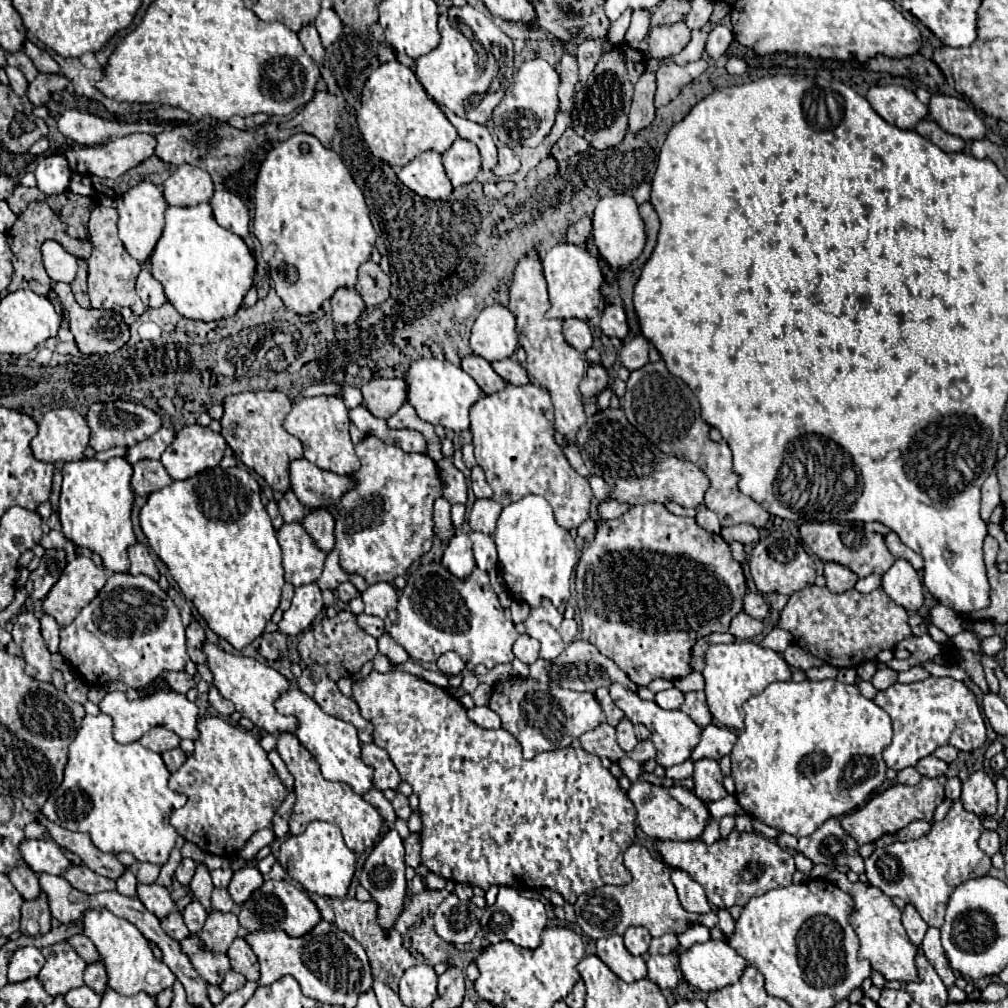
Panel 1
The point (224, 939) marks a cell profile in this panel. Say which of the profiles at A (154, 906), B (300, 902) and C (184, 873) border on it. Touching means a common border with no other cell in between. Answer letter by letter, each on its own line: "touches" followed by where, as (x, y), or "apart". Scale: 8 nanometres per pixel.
A: apart
B: touches (239, 921)
C: apart

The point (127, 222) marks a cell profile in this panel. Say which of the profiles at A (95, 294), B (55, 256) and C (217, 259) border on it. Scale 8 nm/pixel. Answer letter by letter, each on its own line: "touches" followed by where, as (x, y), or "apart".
A: touches (123, 242)
B: apart
C: touches (160, 236)

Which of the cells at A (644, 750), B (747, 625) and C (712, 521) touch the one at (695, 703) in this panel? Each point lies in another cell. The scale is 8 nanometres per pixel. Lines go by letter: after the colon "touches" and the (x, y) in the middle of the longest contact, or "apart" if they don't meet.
A: apart
B: apart
C: apart

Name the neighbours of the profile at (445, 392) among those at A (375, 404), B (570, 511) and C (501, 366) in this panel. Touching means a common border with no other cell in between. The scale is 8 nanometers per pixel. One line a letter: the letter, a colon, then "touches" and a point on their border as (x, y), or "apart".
A: touches (406, 389)
B: touches (469, 409)
C: apart

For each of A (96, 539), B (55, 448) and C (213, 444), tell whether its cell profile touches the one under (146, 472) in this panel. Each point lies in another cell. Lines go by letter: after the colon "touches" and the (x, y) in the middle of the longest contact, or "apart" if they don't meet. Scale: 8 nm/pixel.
A: touches (131, 480)
B: apart
C: touches (165, 469)

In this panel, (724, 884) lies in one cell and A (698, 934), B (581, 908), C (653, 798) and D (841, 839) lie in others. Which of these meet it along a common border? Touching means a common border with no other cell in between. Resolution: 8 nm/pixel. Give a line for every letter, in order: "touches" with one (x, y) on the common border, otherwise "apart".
A: apart
B: touches (660, 858)
C: touches (675, 840)
D: touches (783, 847)

